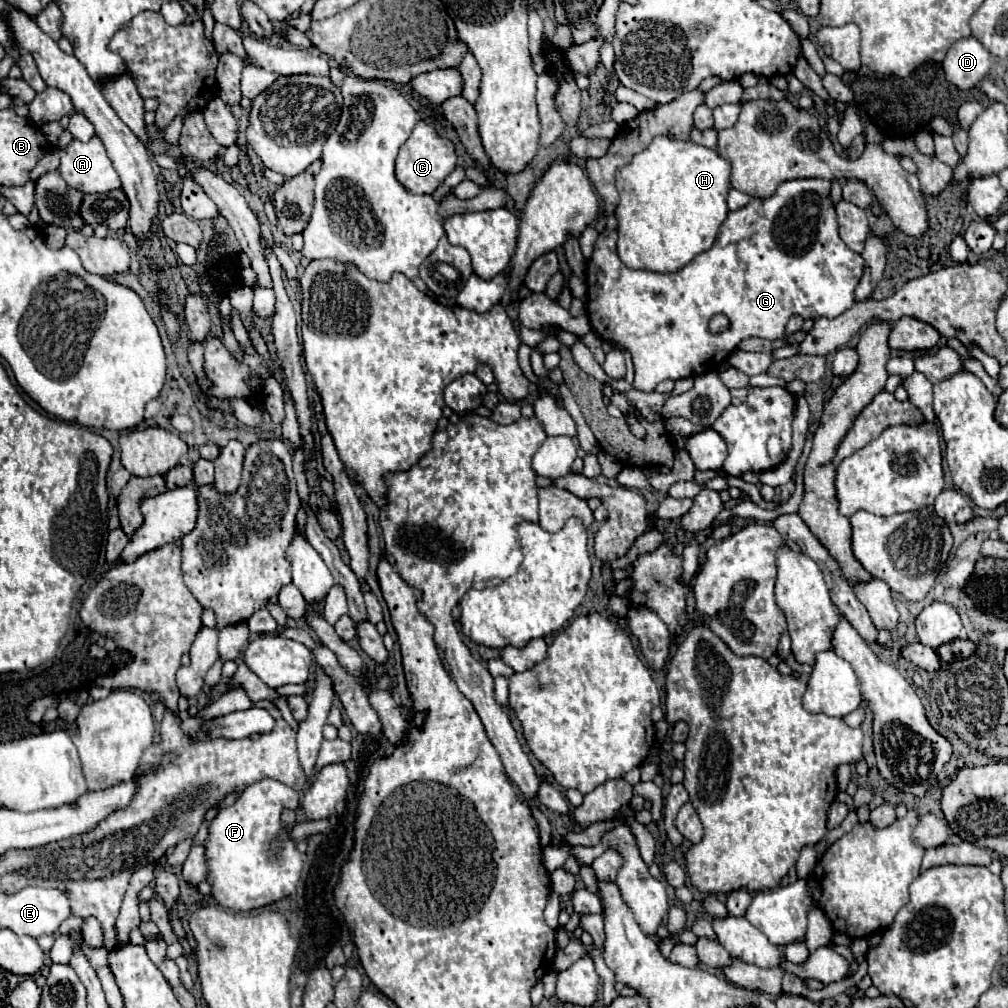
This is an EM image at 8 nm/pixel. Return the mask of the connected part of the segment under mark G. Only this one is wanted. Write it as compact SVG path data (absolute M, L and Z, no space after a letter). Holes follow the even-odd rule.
M820 178L786 180L770 198L752 198L744 208L728 212L712 248L676 272L660 274L624 266L616 252L616 238L616 230L604 230L596 240L594 256L586 268L586 314L592 330L600 338L616 342L632 354L636 370L634 388L642 392L652 392L656 384L666 378L678 380L716 372L746 338L784 338L784 326L792 314L812 320L820 316L836 318L854 304L854 290L864 270L862 256L850 250L838 236L836 210L830 200L830 180ZM714 314L726 314L730 318L726 332L708 332L708 320Z

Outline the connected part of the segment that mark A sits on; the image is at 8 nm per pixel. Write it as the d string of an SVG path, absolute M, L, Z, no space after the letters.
M98 136L88 142L74 140L60 154L60 174L70 184L84 194L110 192L122 186L108 152Z

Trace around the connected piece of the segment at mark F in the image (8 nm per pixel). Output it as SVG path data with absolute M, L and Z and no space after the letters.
M260 780L248 786L232 806L218 812L210 824L204 848L210 866L208 882L212 884L212 898L220 906L234 912L254 910L296 890L306 856L288 838L288 826L280 824L280 812L296 806L296 790L278 780Z

